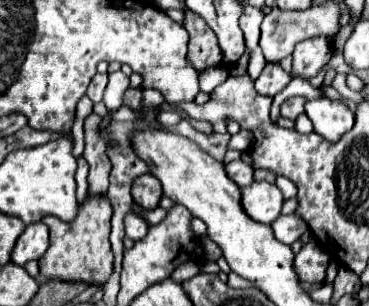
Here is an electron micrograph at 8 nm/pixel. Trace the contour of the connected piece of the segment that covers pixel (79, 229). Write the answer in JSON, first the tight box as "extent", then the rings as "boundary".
{"extent":[39,194,113,284],"boundary":[[[87,194],[85,200],[79,204],[77,218],[73,222],[57,220],[55,216],[45,216],[43,222],[49,228],[49,248],[39,258],[39,270],[41,280],[59,278],[59,280],[81,280],[89,284],[103,284],[107,276],[111,276],[113,268],[113,252],[109,244],[109,232],[111,232],[111,202],[107,194],[91,196]]]}

